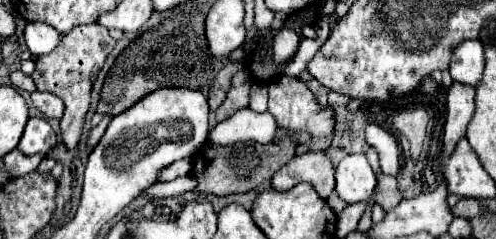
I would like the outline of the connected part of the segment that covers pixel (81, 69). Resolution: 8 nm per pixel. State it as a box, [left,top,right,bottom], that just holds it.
[33,23,111,149]

